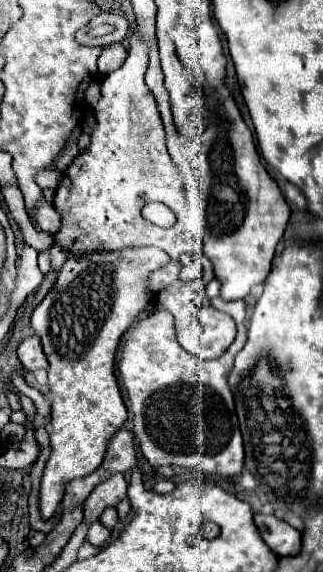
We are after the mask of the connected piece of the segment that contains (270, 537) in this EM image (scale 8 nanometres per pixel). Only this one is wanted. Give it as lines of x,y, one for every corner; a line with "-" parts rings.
256,514
254,522
264,538
264,542
278,554
278,556
296,556
302,550
302,532
286,524
276,516

